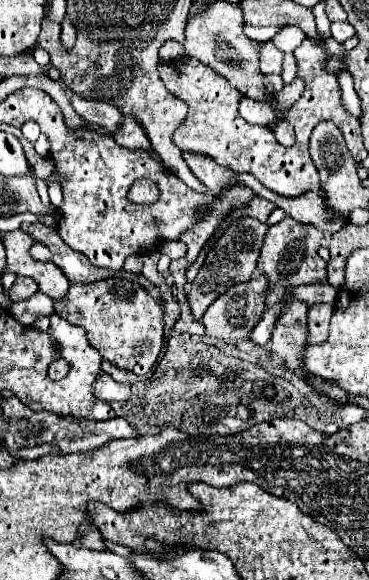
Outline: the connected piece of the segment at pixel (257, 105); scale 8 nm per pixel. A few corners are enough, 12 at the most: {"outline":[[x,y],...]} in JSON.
{"outline":[[241,99],[241,117],[269,127],[275,113],[269,101]]}

